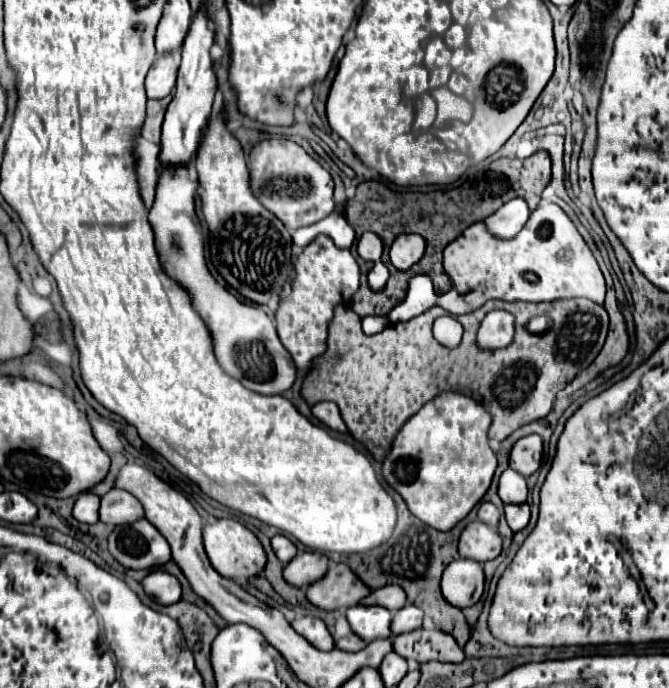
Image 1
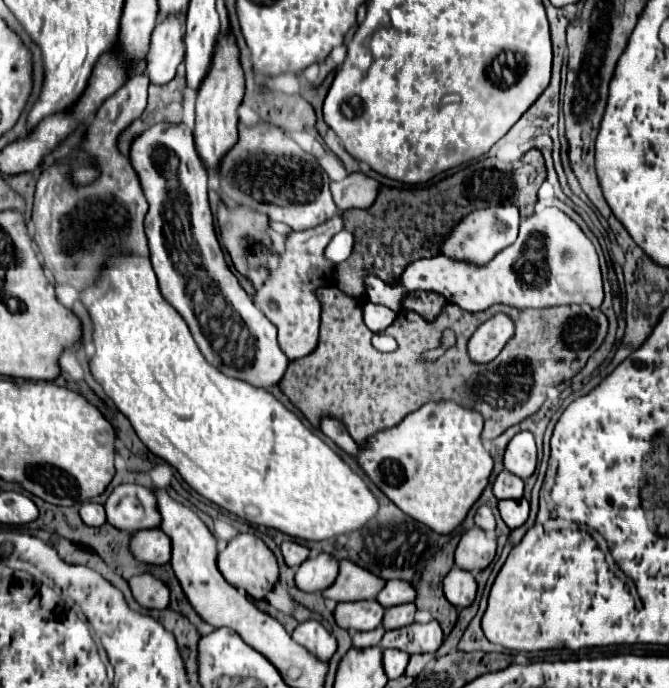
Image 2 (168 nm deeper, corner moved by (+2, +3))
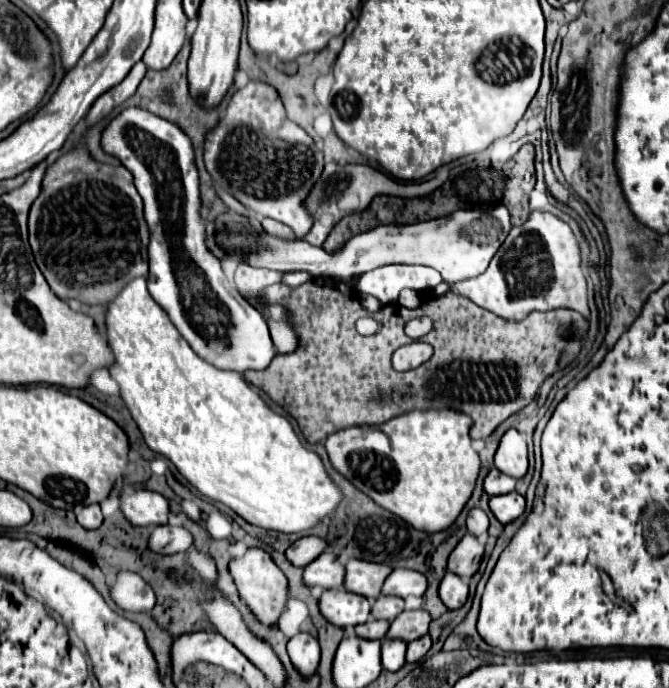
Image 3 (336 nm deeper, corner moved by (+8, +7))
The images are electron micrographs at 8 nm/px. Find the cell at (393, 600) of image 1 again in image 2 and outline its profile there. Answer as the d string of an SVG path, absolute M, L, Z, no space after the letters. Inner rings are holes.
M394 579L394 581L386 583L386 587L378 593L376 599L378 599L378 603L382 607L394 607L394 605L402 605L402 603L414 601L416 599L416 589L408 581Z

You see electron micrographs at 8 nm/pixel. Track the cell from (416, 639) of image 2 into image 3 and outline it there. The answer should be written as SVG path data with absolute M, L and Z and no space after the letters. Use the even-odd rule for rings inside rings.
M424 609L416 611L404 611L400 617L396 617L390 623L390 629L386 633L386 639L402 639L404 643L410 643L414 639L420 639L422 635L428 633L430 625L430 615Z

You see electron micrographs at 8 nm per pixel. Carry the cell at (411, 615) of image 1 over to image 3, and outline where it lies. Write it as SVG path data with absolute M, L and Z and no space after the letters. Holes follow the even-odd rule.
M378 597L378 601L372 607L372 617L394 621L402 611L404 611L404 599L400 599L400 597Z

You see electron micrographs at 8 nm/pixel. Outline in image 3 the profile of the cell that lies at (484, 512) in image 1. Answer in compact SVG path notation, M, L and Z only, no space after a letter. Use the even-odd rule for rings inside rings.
M470 509L468 513L468 531L476 537L480 537L482 533L488 531L488 515L482 509Z

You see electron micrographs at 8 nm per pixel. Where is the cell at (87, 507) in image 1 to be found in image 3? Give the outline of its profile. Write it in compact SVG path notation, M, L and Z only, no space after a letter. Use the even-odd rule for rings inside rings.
M98 503L86 505L86 507L78 513L78 523L80 523L84 529L98 529L98 527L102 525L100 505L98 505Z

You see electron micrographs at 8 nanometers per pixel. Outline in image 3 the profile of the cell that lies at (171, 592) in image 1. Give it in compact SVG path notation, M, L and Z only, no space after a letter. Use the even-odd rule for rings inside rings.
M118 573L116 583L112 585L112 599L118 607L132 613L150 613L156 605L152 587L136 573Z

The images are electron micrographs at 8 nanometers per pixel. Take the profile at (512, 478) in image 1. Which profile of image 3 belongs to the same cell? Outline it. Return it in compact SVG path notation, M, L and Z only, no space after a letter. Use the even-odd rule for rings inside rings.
M492 469L486 479L484 479L484 491L492 497L492 495L504 495L504 493L512 493L516 485L516 479L504 475L498 469Z

